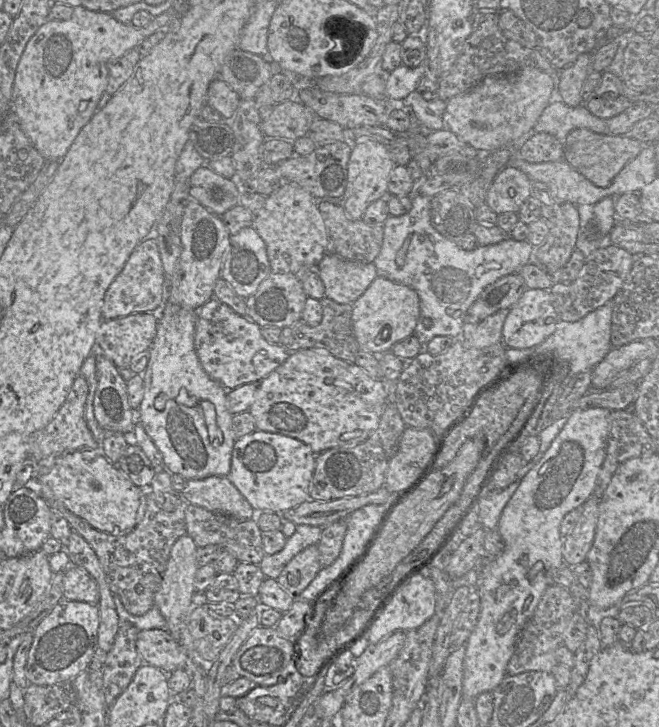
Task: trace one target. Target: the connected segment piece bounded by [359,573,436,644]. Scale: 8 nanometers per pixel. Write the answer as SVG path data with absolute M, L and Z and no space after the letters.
M414 573L382 604L372 620L363 629L359 641L365 638L369 644L375 644L395 631L416 629L435 614L435 606L434 583L421 573Z

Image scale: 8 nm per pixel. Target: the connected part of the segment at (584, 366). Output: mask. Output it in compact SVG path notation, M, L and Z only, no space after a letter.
M612 300L578 321L560 321L557 329L539 345L526 349L506 347L507 361L516 362L529 355L543 353L553 358L557 363L568 363L568 374L564 376L564 379L572 379L579 373L592 371L612 349L610 341L611 317Z

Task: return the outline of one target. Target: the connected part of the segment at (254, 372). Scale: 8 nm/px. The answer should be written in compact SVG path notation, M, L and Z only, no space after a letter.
M216 298L197 311L194 344L204 371L227 391L247 383L259 383L283 364L290 351L281 344L271 344L262 335L261 327Z

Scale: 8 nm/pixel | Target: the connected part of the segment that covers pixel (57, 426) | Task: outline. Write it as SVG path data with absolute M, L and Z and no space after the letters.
M78 374L66 400L51 422L30 436L30 458L36 463L36 469L50 468L51 462L61 455L77 450L99 448L85 420L85 404L88 392L87 381Z

